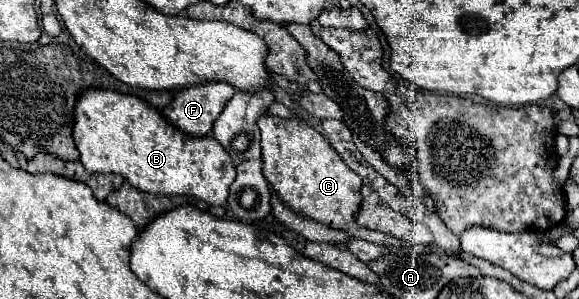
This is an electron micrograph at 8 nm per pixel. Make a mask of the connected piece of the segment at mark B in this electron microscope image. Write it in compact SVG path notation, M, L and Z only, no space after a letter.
M91 88L79 94L73 140L89 172L121 174L133 188L157 196L193 196L211 206L225 206L235 166L213 136L187 136L143 100L113 90Z

